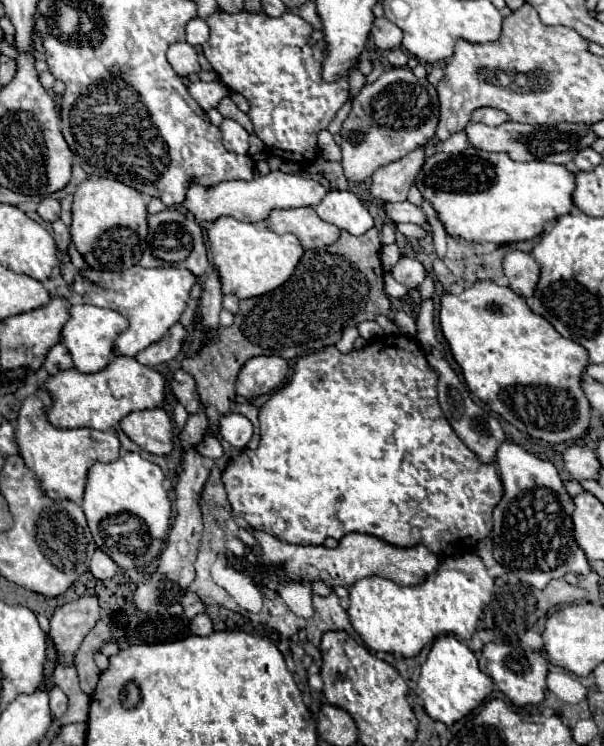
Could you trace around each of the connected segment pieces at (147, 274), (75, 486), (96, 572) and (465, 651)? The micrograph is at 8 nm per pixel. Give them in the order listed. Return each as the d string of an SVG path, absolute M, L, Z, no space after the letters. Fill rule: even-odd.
M133 265L131 269L117 273L93 271L93 269L79 271L73 289L83 295L85 303L97 307L109 307L129 319L129 329L117 337L115 347L121 355L135 357L139 351L159 341L179 321L179 317L187 307L191 287L195 283L197 277L189 269L177 269L177 267L145 269L141 265Z
M41 387L23 401L15 427L19 453L25 459L25 465L37 473L45 493L51 499L71 499L75 503L81 503L87 469L95 461L115 461L119 457L119 439L113 431L103 433L97 429L57 429L47 419L49 407L51 395Z
M95 549L95 553L93 553L93 559L91 559L91 573L93 573L93 577L97 577L97 579L111 579L115 573L117 573L117 563L107 555L107 553L103 553L101 549Z
M441 635L435 639L431 653L421 667L415 689L415 693L423 699L423 707L431 719L441 721L445 725L453 725L455 721L477 709L491 691L491 677L479 669L477 657L467 645L457 641L457 637L453 635Z

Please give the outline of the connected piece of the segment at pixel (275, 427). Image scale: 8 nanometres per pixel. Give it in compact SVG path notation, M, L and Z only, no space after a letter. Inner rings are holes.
M383 335L383 341L371 341L363 349L353 349L351 353L341 353L337 347L323 349L317 353L309 353L301 357L293 369L293 377L289 383L275 391L269 401L259 409L259 421L261 421L261 443L255 451L243 449L241 455L237 455L223 473L223 483L229 495L229 503L233 507L233 515L239 519L245 519L253 529L265 531L283 543L293 545L321 545L327 537L341 539L347 533L367 533L375 535L391 545L399 547L413 547L417 543L425 545L431 553L437 553L443 557L449 555L463 555L473 553L479 541L483 541L491 533L491 513L493 507L503 497L503 483L497 471L497 463L481 463L477 455L463 445L463 441L457 437L449 421L443 417L443 411L437 401L437 371L427 363L425 351L413 337L405 335Z

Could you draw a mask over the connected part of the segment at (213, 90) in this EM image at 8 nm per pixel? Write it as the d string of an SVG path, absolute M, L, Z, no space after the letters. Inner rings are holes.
M195 81L189 85L189 93L203 111L209 111L209 109L217 107L221 103L221 99L225 99L229 95L229 89L219 81L211 81L211 83Z

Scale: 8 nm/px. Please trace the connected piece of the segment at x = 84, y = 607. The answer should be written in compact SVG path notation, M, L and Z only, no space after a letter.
M81 595L79 599L55 609L49 635L55 643L57 653L65 661L73 661L73 655L79 649L81 641L99 621L99 611L101 607L95 595Z

